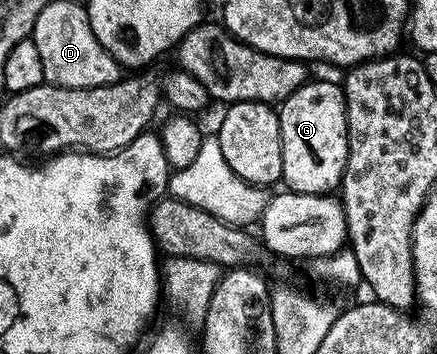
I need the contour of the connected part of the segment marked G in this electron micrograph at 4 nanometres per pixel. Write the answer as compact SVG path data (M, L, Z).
M308 80L297 91L293 91L293 95L289 95L277 109L279 115L279 126L281 127L281 151L283 152L283 179L282 184L286 186L292 193L322 193L330 194L332 191L338 190L343 183L343 172L347 170L347 97L343 94L342 84L331 81L315 81Z

